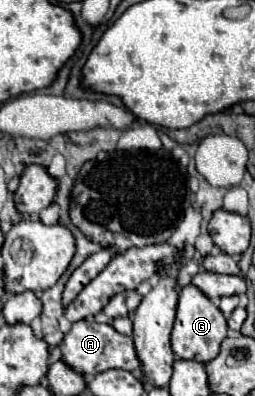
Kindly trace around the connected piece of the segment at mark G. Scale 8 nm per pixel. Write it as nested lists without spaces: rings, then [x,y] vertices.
[[[187,284],[181,290],[179,306],[177,306],[177,318],[173,326],[171,336],[171,348],[173,352],[183,360],[197,360],[197,362],[209,362],[217,356],[219,346],[223,338],[227,336],[228,326],[223,312],[193,284]]]

